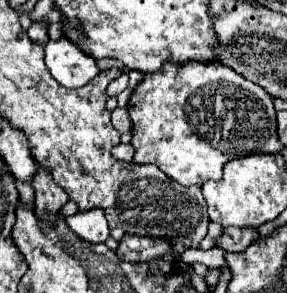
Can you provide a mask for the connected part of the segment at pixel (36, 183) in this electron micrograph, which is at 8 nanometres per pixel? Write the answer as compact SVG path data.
M37 167L37 173L33 175L31 187L35 191L35 213L39 219L51 219L55 221L59 209L63 203L67 203L67 193L53 181L51 169L47 167Z

